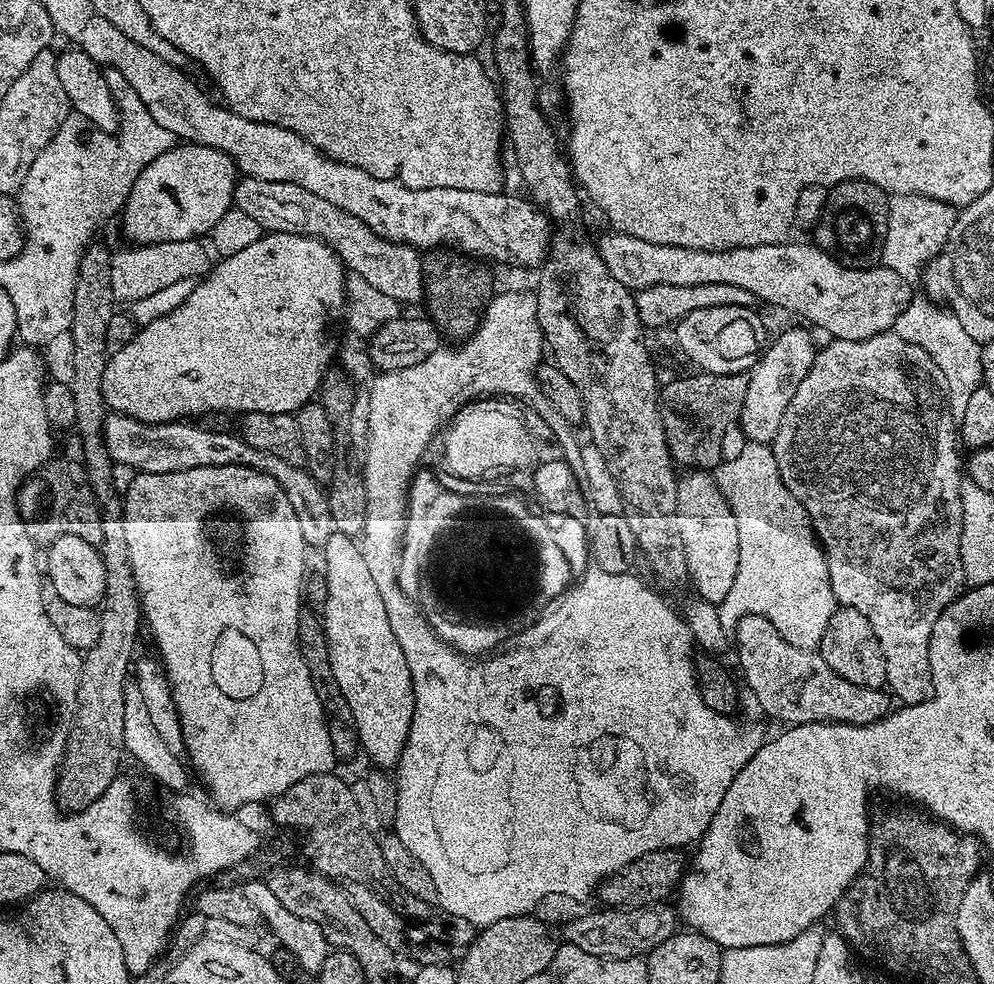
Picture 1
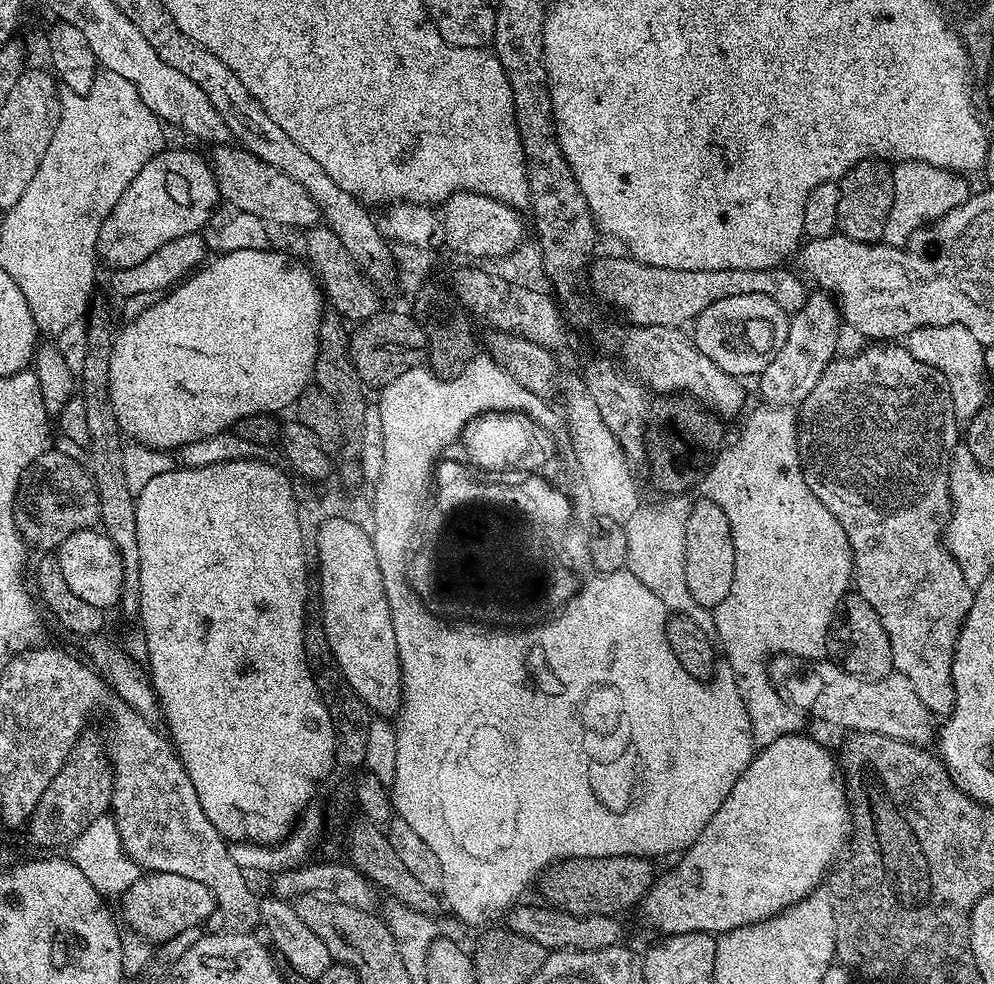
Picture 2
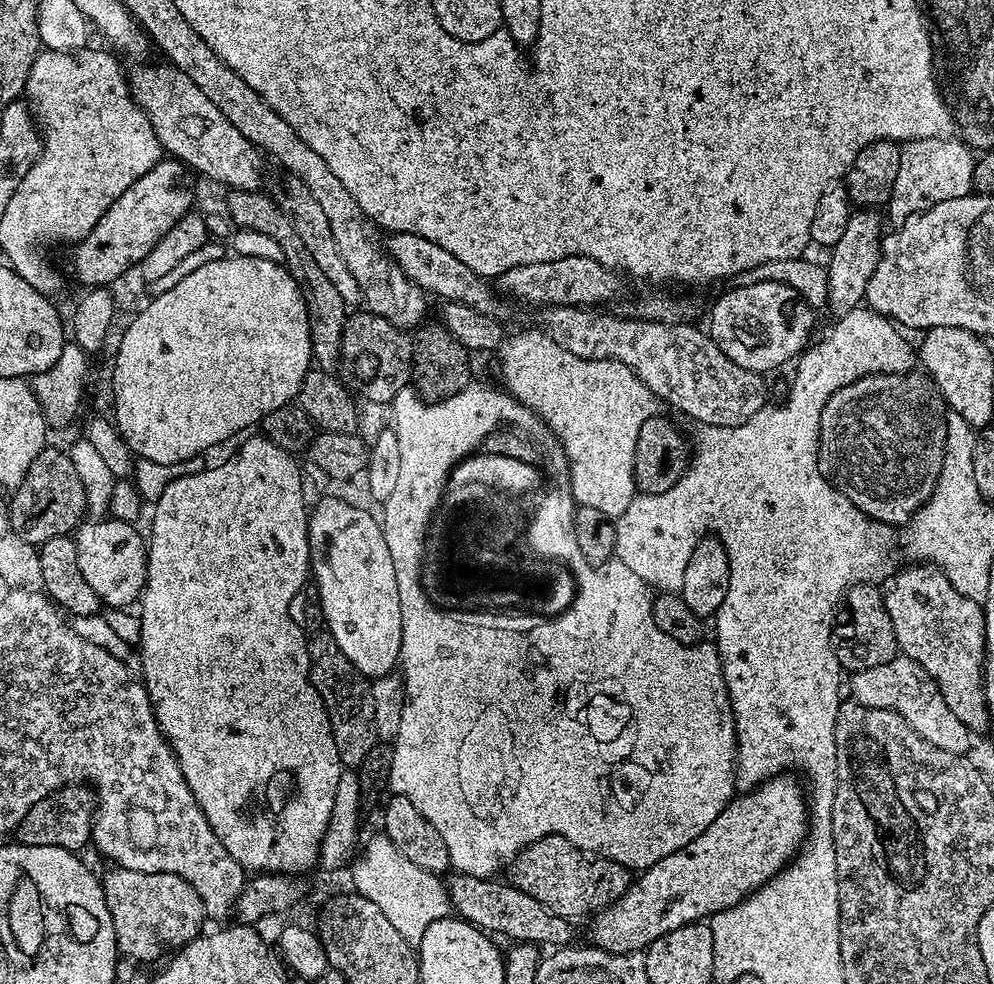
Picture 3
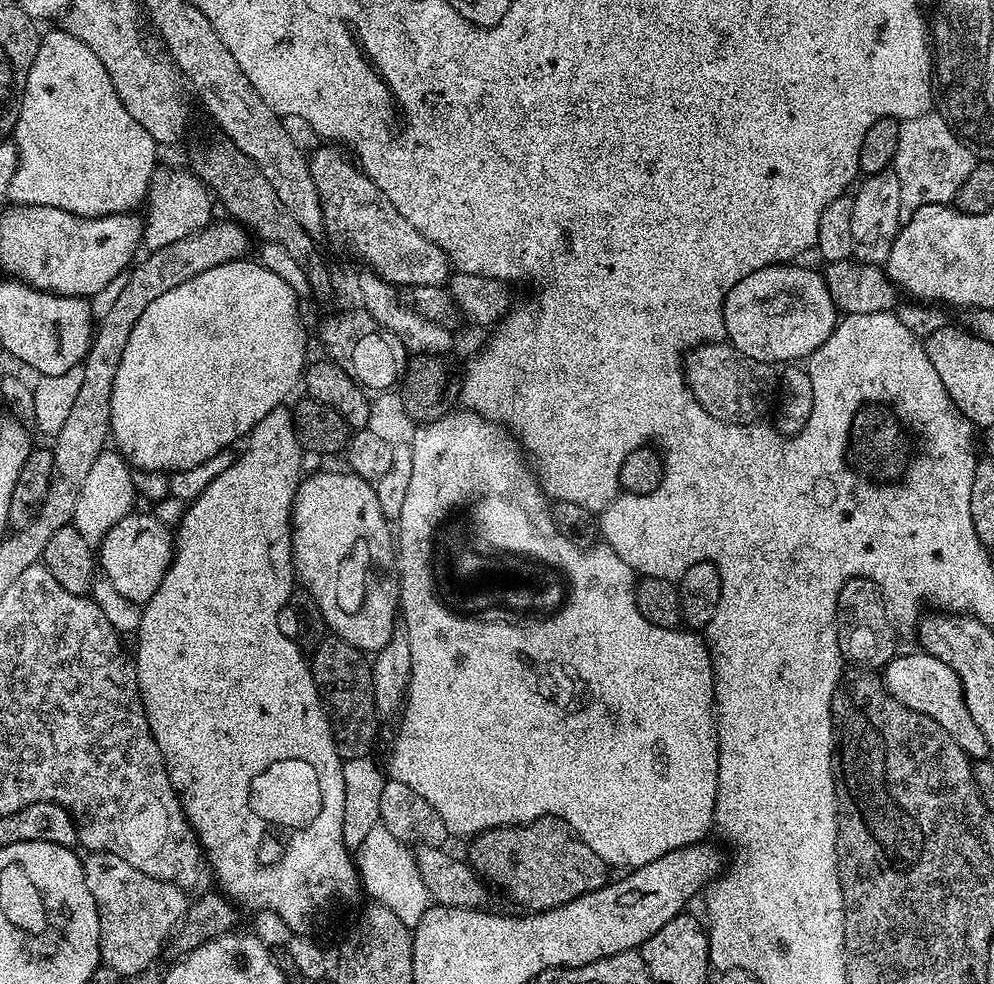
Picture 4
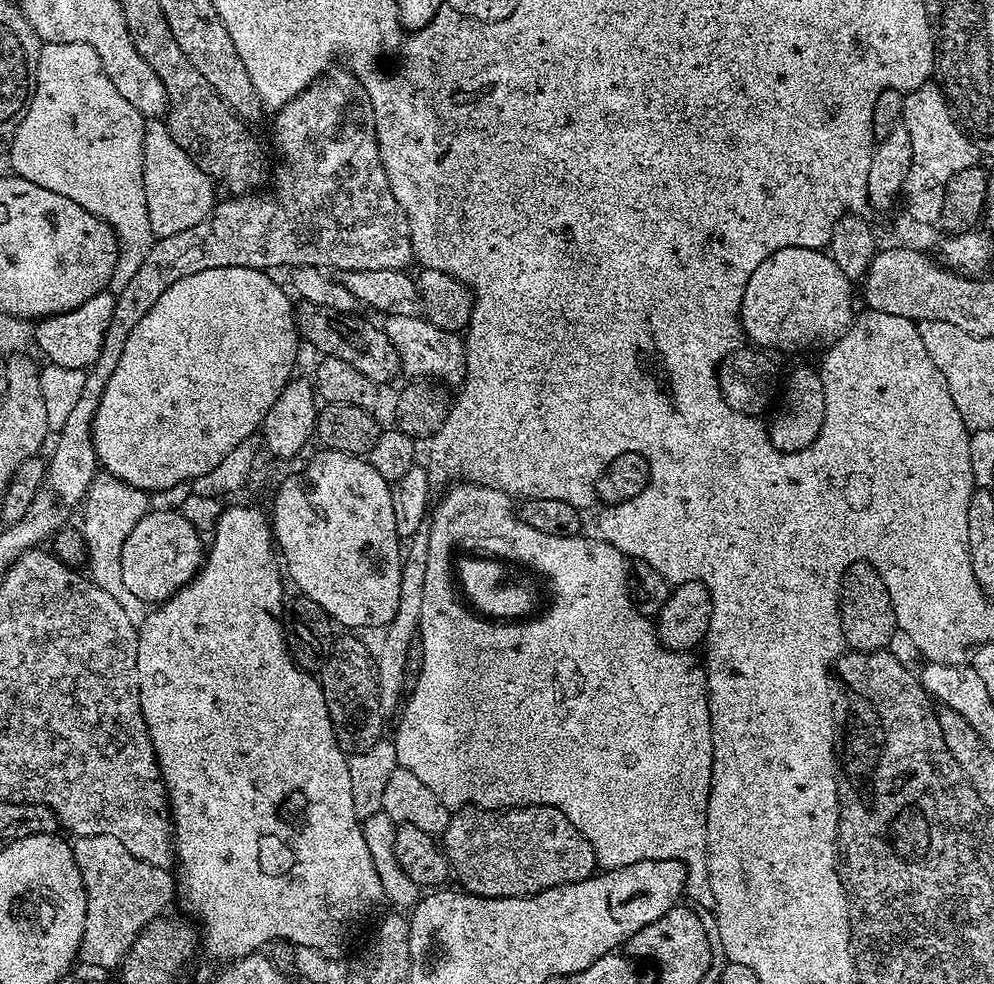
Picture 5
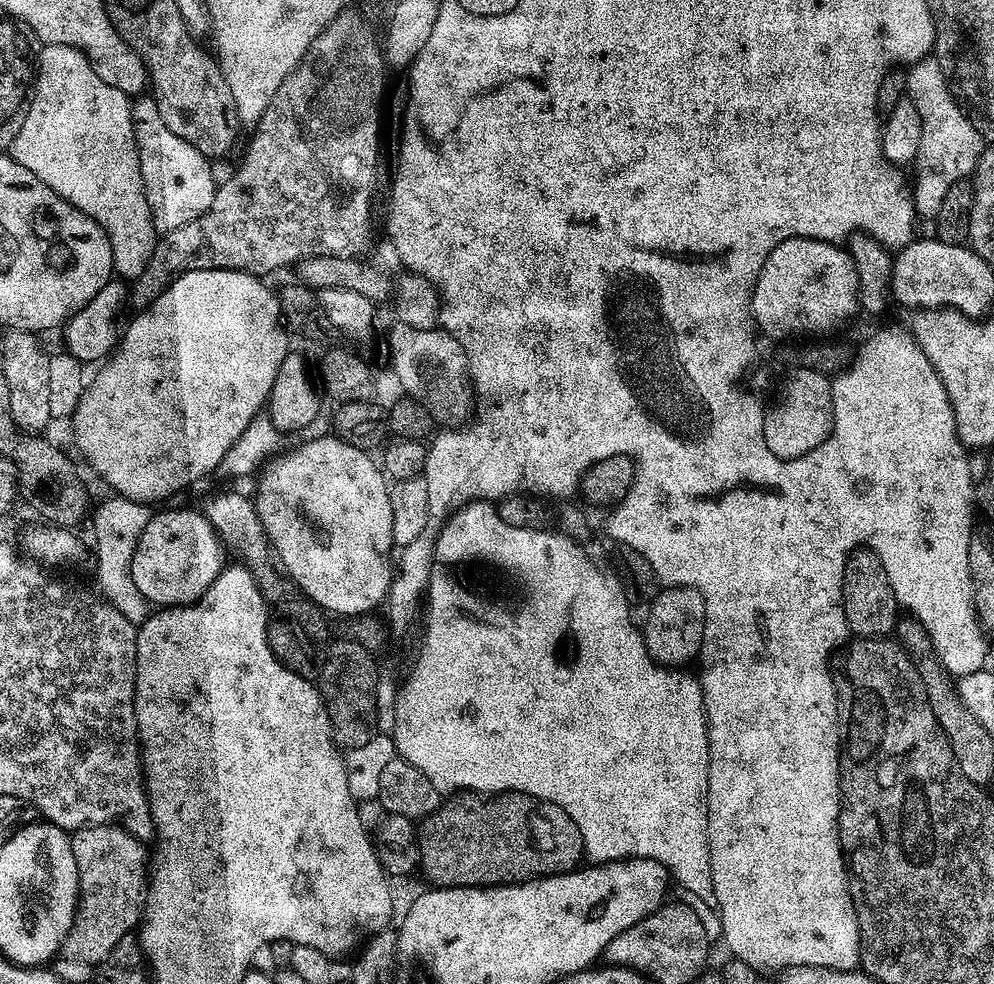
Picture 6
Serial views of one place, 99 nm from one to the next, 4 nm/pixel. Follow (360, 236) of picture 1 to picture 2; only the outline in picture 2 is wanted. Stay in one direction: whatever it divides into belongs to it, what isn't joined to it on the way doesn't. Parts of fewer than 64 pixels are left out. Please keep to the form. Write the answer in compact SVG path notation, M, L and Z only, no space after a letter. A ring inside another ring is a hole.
M216 146L211 150L210 163L216 174L216 185L220 191L220 199L237 212L258 214L265 224L275 226L281 224L284 228L315 228L321 223L318 206L314 206L314 198L290 178L290 174L282 174L274 166L262 162L254 154L239 146Z

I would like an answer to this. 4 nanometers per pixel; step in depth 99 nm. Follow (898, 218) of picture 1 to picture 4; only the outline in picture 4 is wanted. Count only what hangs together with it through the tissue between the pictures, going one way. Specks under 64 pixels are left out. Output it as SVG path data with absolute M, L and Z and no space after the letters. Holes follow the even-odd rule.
M925 112L923 116L903 121L898 134L896 157L891 162L902 190L901 209L911 214L922 206L951 205L962 182L966 182L966 174L970 174L977 163L972 149L956 135L945 117Z

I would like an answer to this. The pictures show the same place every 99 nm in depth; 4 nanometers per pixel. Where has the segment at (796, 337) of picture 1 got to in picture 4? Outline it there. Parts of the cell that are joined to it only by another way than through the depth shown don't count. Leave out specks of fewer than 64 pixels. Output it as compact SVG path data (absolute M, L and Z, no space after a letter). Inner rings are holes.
M885 170L865 175L852 196L850 234L852 256L861 264L883 265L888 259L892 243L902 227L902 190L895 171Z

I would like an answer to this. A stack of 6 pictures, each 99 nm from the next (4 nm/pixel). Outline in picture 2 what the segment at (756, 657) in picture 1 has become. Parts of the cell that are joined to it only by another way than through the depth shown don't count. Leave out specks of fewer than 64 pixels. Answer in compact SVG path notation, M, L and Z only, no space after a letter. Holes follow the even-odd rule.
M777 655L770 664L770 675L777 685L782 686L783 695L789 704L801 713L809 712L836 728L845 728L845 733L873 732L886 734L907 744L927 745L934 736L934 717L922 706L922 698L914 694L914 686L900 672L892 671L889 676L877 680L865 680L845 672L835 662L816 662L805 667L791 656Z

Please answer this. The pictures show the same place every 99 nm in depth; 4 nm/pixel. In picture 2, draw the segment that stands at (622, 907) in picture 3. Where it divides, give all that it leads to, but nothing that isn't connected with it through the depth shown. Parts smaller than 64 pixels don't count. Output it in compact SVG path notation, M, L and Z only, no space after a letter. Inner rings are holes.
M793 734L783 736L774 742L763 745L760 752L751 757L748 767L740 770L738 782L732 784L732 789L724 793L722 806L716 808L713 816L709 816L706 822L706 830L698 834L698 838L692 844L683 849L680 861L673 866L669 872L664 872L655 877L652 882L652 889L644 895L642 909L644 908L644 920L652 928L657 928L660 934L686 934L687 932L711 932L719 934L738 930L742 926L757 924L763 920L769 920L772 916L779 916L790 906L794 906L802 898L806 898L816 888L825 883L826 877L833 871L834 865L841 859L840 851L847 849L850 844L850 833L852 831L852 816L848 813L848 795L844 792L844 781L838 767L838 760L832 756L816 740L808 736Z

